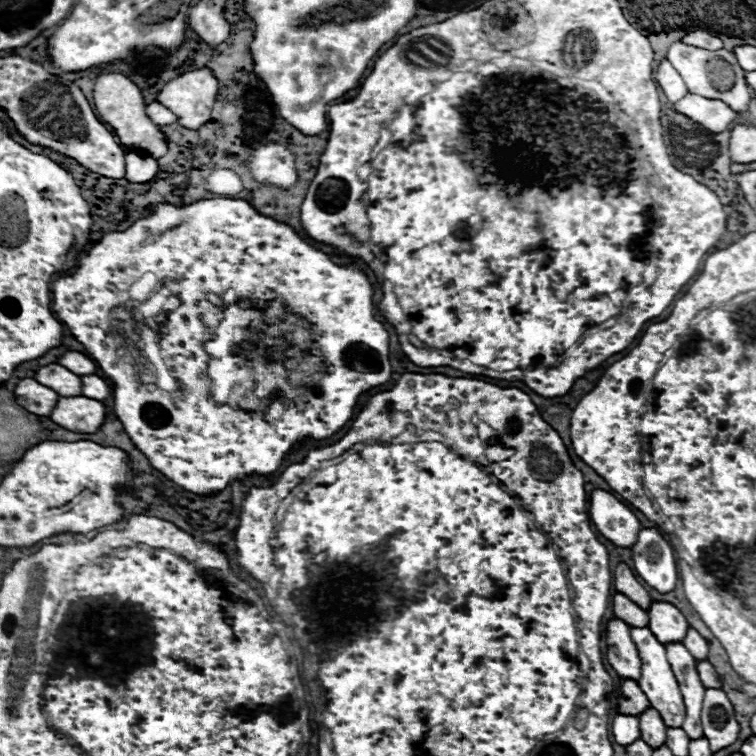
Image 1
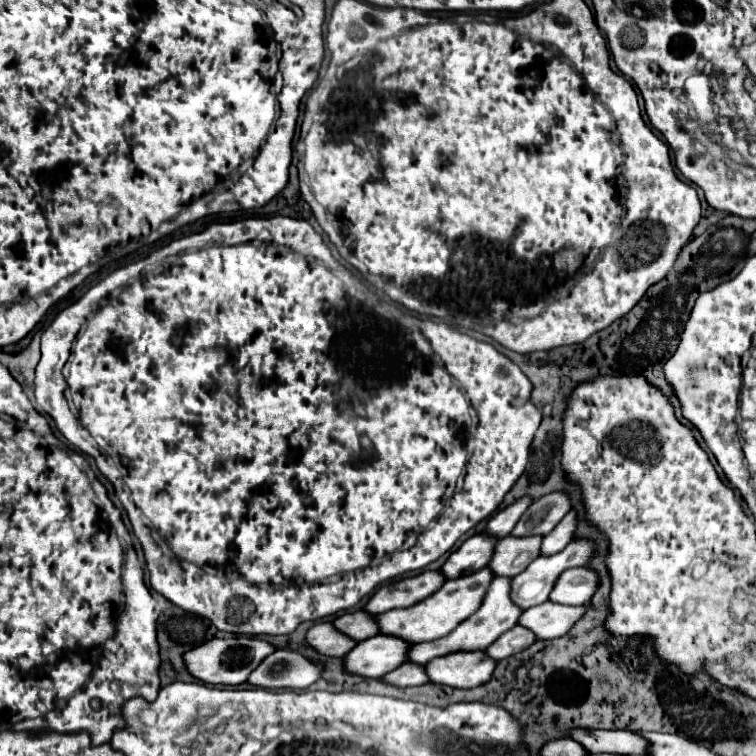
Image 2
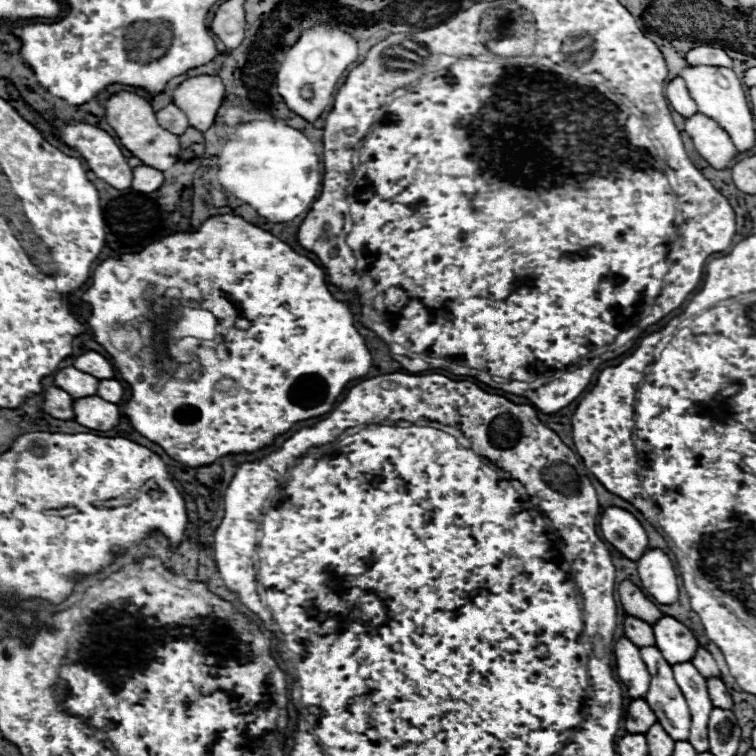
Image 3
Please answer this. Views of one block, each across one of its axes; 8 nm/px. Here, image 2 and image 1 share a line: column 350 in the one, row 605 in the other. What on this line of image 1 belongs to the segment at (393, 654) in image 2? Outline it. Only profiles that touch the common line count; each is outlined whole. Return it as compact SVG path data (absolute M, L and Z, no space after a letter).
M654 600L650 604L650 608L648 608L648 618L650 618L648 628L664 644L682 642L688 628L690 628L684 614L676 606L672 606L668 602L656 602Z

